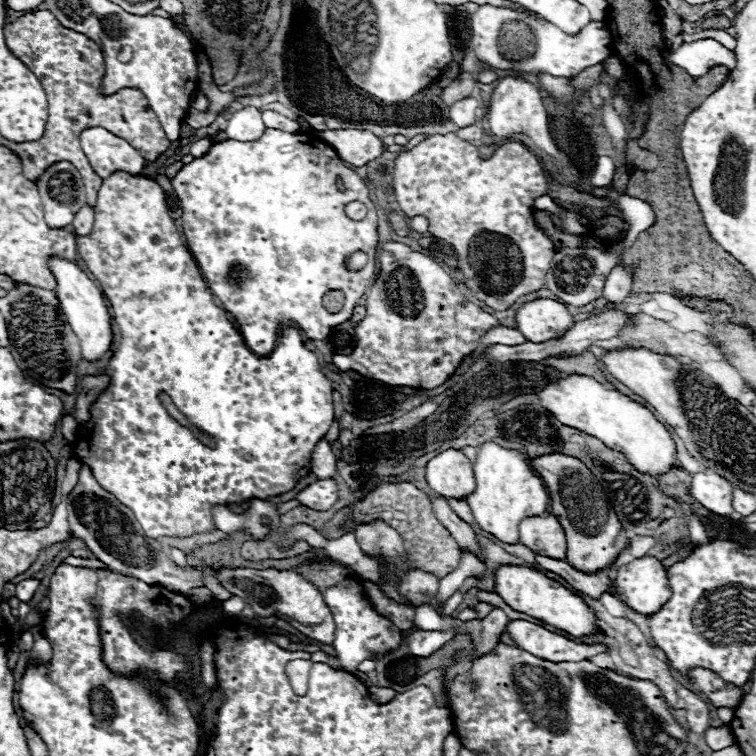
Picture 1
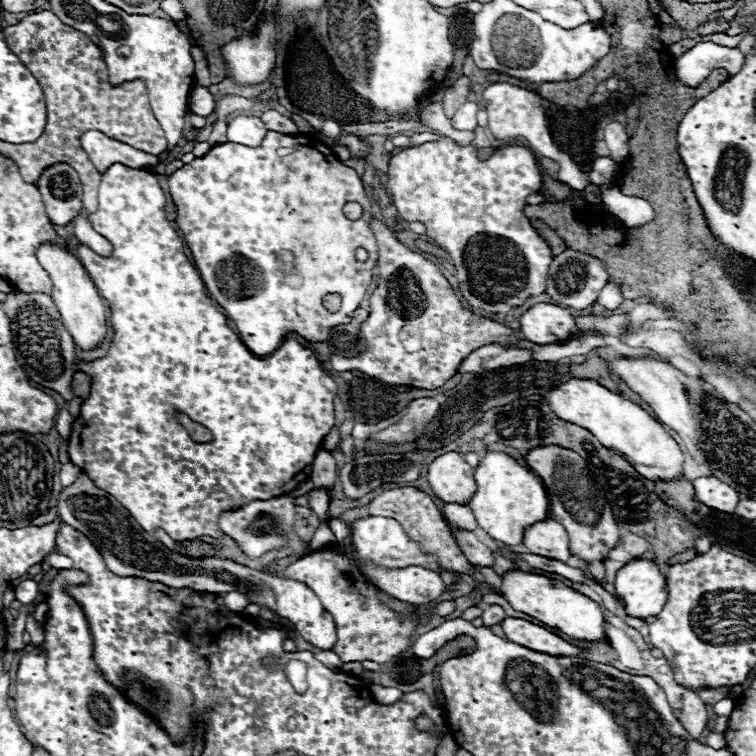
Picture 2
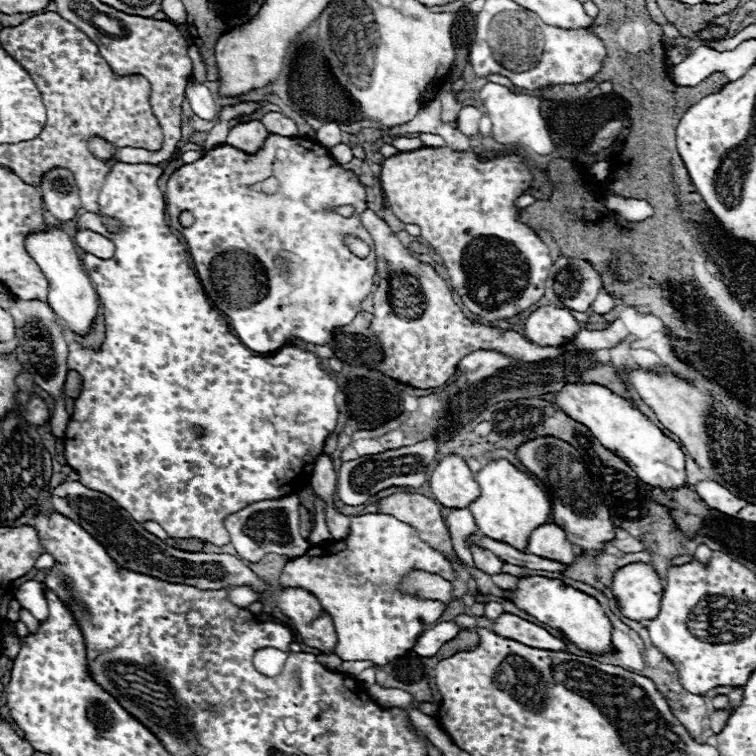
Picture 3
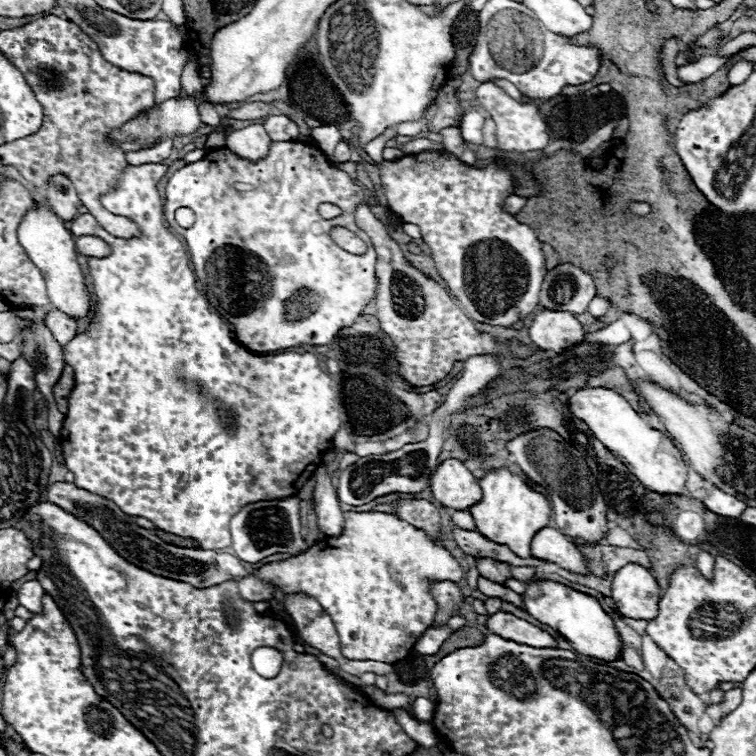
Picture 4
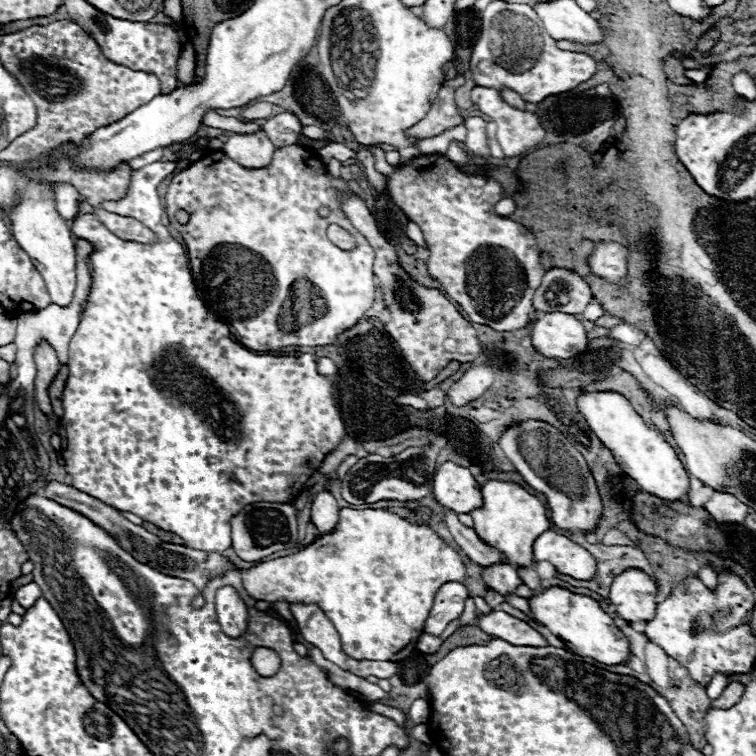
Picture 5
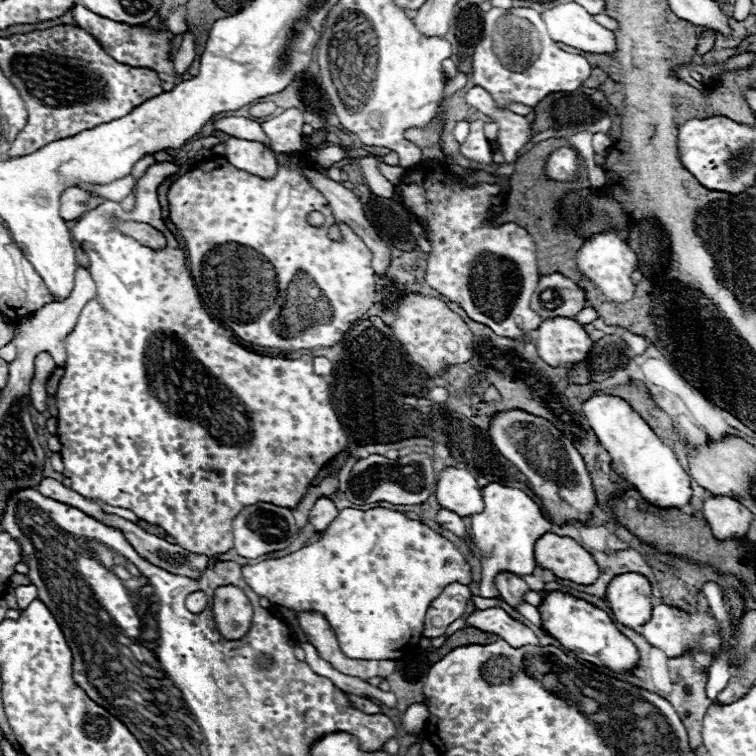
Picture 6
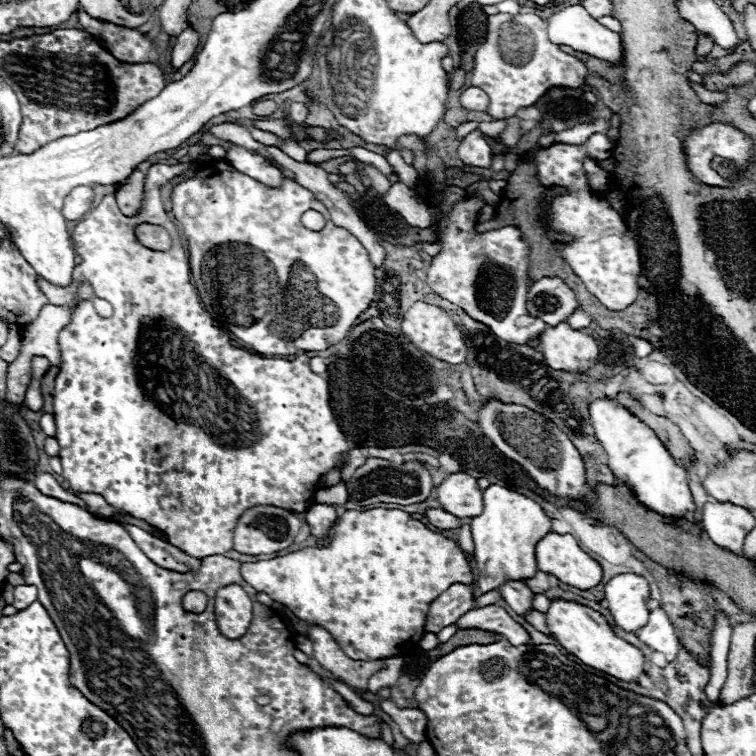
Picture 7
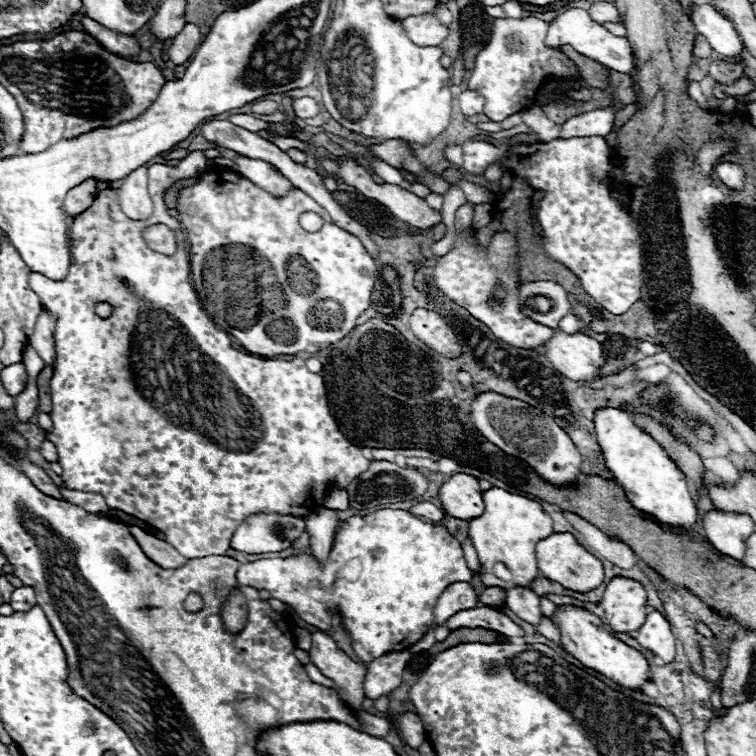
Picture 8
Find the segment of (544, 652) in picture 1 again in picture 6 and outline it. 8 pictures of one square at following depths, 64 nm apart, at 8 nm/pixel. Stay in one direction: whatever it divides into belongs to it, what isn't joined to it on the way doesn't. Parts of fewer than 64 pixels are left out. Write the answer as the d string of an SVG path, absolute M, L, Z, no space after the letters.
M502 608L476 610L468 618L468 626L476 626L478 630L488 630L490 634L500 636L502 640L506 640L514 648L528 646L528 644L532 644L532 646L540 644L540 640L534 636L534 632L528 626L510 618Z

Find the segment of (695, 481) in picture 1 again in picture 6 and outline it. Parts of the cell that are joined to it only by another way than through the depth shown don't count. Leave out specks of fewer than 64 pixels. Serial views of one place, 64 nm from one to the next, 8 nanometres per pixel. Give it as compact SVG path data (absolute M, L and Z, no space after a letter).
M712 496L704 502L702 510L706 522L710 524L716 538L742 538L748 532L748 526L752 522L752 512L728 496Z

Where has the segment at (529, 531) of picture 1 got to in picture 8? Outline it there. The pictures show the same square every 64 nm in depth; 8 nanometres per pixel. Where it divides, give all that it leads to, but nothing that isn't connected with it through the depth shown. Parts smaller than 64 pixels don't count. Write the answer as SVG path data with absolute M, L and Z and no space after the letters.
M554 532L548 538L540 540L536 544L536 558L538 558L538 570L546 578L576 592L590 592L604 580L602 562L596 556L592 556L582 544L578 544L578 540L568 532Z

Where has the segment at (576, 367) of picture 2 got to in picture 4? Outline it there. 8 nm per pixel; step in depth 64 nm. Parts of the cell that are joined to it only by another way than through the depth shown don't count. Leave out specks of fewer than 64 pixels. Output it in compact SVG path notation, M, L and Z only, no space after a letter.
M608 368L608 370L604 370L604 372L596 374L596 376L590 376L590 378L588 378L588 386L590 386L590 388L602 386L602 388L616 390L620 396L624 396L624 398L630 402L630 406L632 406L634 410L642 412L640 398L638 398L638 394L634 392L634 386L630 384L630 380L626 378L626 374L624 374L622 368L614 368L614 370Z

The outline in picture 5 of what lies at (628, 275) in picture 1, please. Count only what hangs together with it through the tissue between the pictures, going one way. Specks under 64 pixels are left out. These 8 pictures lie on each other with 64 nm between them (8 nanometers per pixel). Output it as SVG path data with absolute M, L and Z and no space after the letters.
M592 300L592 302L586 306L586 310L584 310L578 318L580 318L580 320L582 320L582 318L586 318L586 320L592 320L592 322L594 322L594 320L598 320L600 316L604 316L604 308L600 306L600 302Z

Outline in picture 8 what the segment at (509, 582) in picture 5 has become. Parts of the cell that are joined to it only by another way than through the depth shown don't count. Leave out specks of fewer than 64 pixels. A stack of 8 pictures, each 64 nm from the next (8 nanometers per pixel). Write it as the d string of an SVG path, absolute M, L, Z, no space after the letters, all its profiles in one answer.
M522 586L508 588L506 606L518 618L526 620L532 626L536 626L540 622L540 616L542 616L542 612L540 612L540 598L530 588L522 588Z

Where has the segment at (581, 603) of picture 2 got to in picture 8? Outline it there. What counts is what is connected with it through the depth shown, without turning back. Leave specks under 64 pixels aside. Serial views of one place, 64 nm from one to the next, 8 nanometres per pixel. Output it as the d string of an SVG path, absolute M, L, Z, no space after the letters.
M558 606L552 622L560 630L562 648L568 654L572 654L576 660L580 660L584 666L608 676L610 680L614 680L626 688L632 688L632 690L638 690L650 678L648 660L632 646L624 644L622 640L616 640L604 628L602 620L596 614L592 614L584 608L578 608L578 606Z

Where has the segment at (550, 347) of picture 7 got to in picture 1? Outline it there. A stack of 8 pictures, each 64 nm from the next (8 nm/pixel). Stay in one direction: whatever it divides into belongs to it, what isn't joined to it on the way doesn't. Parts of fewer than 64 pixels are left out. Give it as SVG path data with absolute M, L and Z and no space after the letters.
M536 298L518 308L516 324L526 340L546 342L550 338L564 336L564 332L572 328L574 320L564 304L550 298Z

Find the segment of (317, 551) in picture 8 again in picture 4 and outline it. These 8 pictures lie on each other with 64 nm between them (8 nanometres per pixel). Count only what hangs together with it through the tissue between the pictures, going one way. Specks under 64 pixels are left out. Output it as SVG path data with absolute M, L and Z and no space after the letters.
M322 462L314 472L314 482L314 510L318 516L318 526L324 530L326 536L340 536L344 530L344 514L338 506L332 476Z

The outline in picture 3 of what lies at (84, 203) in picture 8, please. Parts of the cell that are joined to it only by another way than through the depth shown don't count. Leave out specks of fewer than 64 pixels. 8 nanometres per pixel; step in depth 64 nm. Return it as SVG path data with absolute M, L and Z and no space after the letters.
M54 168L44 174L40 182L40 192L44 198L46 210L58 220L68 222L74 220L80 206L80 194L76 180L70 170L66 168Z

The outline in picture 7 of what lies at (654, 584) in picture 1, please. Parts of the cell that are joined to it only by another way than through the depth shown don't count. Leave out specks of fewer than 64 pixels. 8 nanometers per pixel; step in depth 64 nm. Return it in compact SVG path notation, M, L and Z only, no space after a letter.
M618 574L606 584L604 602L616 626L626 632L636 632L648 622L650 586L638 574Z

